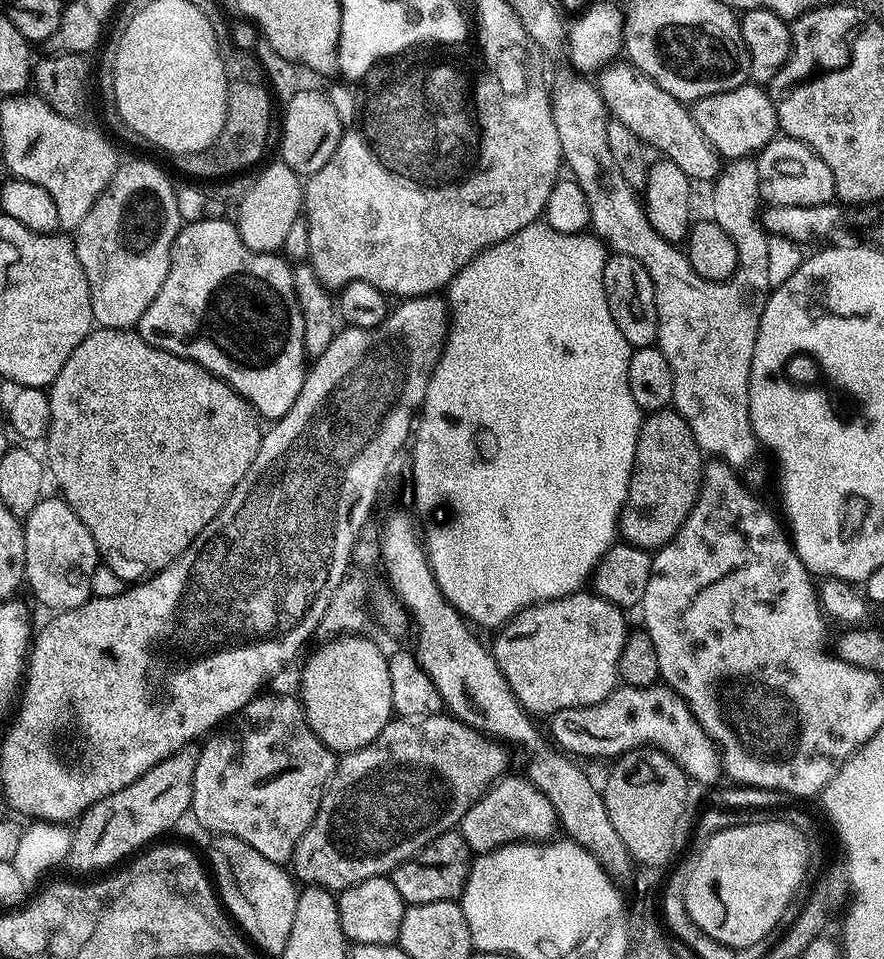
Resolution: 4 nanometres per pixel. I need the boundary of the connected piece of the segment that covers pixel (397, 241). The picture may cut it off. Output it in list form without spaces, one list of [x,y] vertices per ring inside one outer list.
[[[548,128],[548,132],[540,132],[540,136],[536,136],[536,140],[540,140],[540,144],[478,144],[478,164],[480,160],[480,169],[476,173],[473,171],[467,178],[461,179],[454,184],[436,186],[433,192],[420,192],[423,184],[419,188],[412,188],[415,180],[411,184],[400,184],[400,180],[396,180],[396,177],[398,177],[397,172],[392,172],[388,168],[380,172],[381,168],[383,168],[382,162],[372,153],[371,148],[368,147],[368,141],[364,139],[363,135],[359,131],[345,131],[340,137],[340,145],[334,150],[330,162],[326,162],[326,166],[322,166],[322,170],[318,170],[314,175],[307,177],[306,183],[303,185],[304,207],[302,209],[302,216],[303,219],[308,221],[310,240],[307,263],[311,264],[317,279],[329,290],[345,288],[350,282],[370,282],[370,286],[374,286],[379,292],[385,294],[405,292],[403,295],[411,298],[413,296],[431,296],[447,289],[448,283],[483,248],[489,248],[506,238],[510,238],[514,234],[518,234],[518,230],[537,223],[545,215],[548,199],[558,179],[556,171],[562,168],[562,157],[560,155],[558,134],[552,136],[552,128]]]

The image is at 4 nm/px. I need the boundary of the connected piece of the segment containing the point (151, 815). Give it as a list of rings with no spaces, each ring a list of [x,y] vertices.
[[[195,743],[187,744],[179,752],[172,753],[146,770],[146,774],[130,782],[130,786],[122,786],[122,790],[90,805],[71,829],[67,867],[76,872],[96,872],[99,868],[108,868],[123,856],[131,857],[156,836],[170,831],[184,815],[187,817],[192,807],[192,783],[199,753]]]

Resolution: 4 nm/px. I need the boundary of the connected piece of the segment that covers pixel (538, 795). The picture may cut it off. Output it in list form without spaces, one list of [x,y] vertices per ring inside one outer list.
[[[512,775],[497,780],[460,819],[458,831],[464,835],[473,853],[493,852],[507,844],[548,842],[558,832],[558,817],[550,798],[523,775]]]

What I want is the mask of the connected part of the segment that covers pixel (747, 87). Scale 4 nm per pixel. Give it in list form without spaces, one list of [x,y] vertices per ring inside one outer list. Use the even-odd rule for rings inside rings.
[[[751,82],[695,101],[690,111],[698,130],[708,139],[708,145],[725,161],[743,160],[759,153],[778,132],[771,98],[763,87]]]

